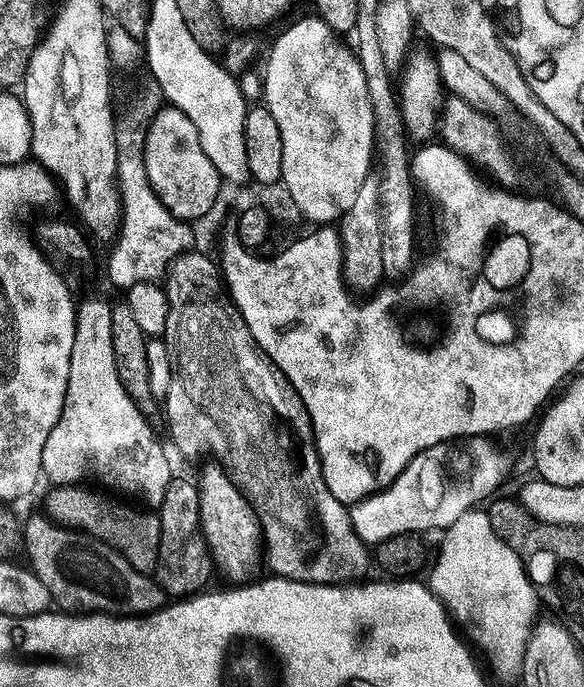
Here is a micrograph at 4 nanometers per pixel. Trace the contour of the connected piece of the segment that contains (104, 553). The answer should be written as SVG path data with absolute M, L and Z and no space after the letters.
M47 515L32 516L23 525L24 552L32 573L50 590L53 605L68 614L152 616L166 607L166 595L147 572L134 570L120 552L73 528L62 528Z

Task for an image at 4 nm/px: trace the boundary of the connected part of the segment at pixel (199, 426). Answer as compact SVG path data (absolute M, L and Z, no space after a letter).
M193 250L184 253L172 263L168 269L166 277L166 291L169 300L169 318L166 320L166 328L162 337L162 343L165 344L168 358L172 363L173 381L168 389L166 404L168 404L168 430L176 439L176 448L188 460L196 460L199 456L204 456L208 452L208 448L213 448L220 455L219 463L225 472L232 477L237 488L248 497L248 502L252 509L256 511L256 516L260 519L260 531L262 533L262 543L264 546L263 559L266 561L268 568L273 577L281 580L293 580L299 584L330 584L333 586L347 586L365 579L371 568L374 568L374 556L370 551L369 545L362 542L362 538L358 538L358 534L352 525L352 513L349 505L338 502L338 498L334 498L334 494L330 494L330 486L326 486L326 478L324 477L324 467L320 461L320 454L316 451L314 443L314 429L312 419L308 413L308 408L301 400L296 389L289 384L287 378L280 373L280 369L264 355L259 344L248 333L246 322L239 314L231 314L220 312L230 300L229 293L226 291L225 285L222 283L222 272L216 264L208 256L203 256L199 250Z

